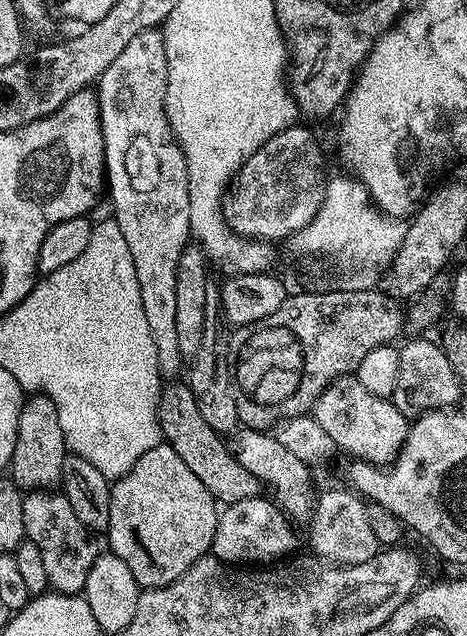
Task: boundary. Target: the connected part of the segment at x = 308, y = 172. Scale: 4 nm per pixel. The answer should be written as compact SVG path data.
M297 123L289 129L282 130L278 135L274 135L250 159L246 159L243 167L236 172L232 178L232 184L226 194L224 212L228 219L228 224L237 233L267 241L277 243L283 239L291 238L292 234L302 231L314 215L318 215L318 207L324 198L324 187L326 184L326 172L324 173L324 149L320 146L320 141L308 129L303 129L303 124Z

